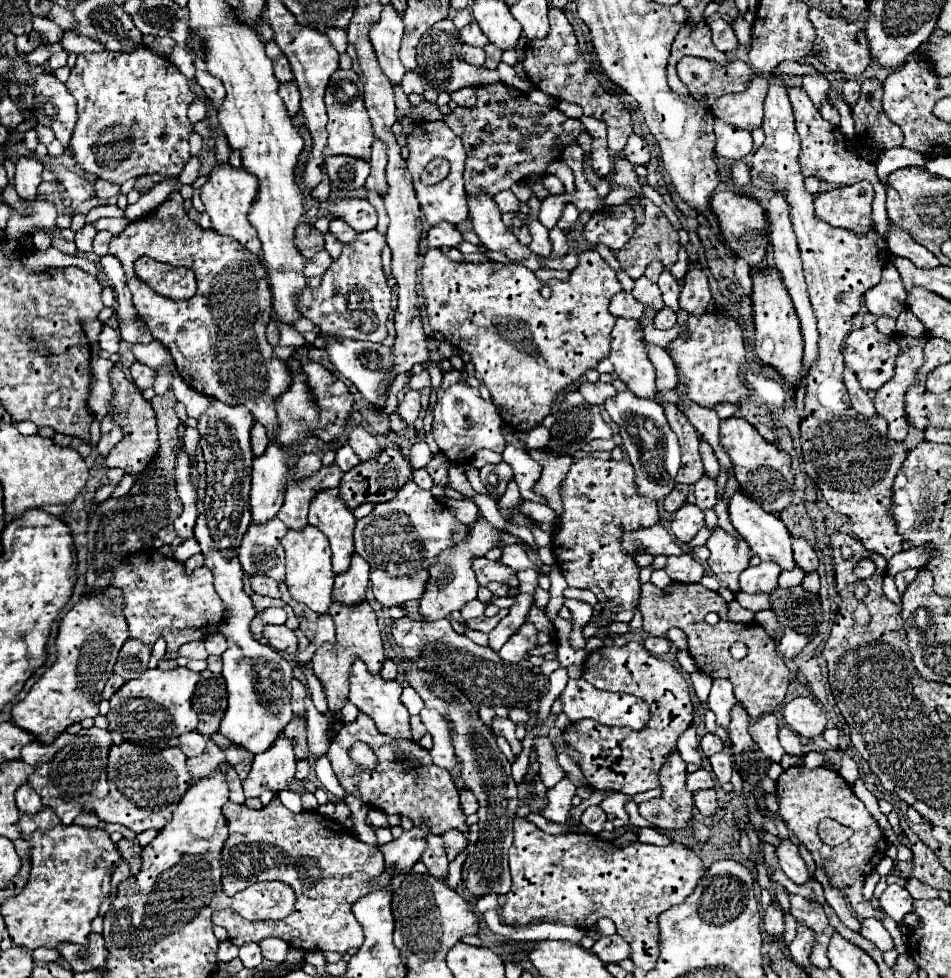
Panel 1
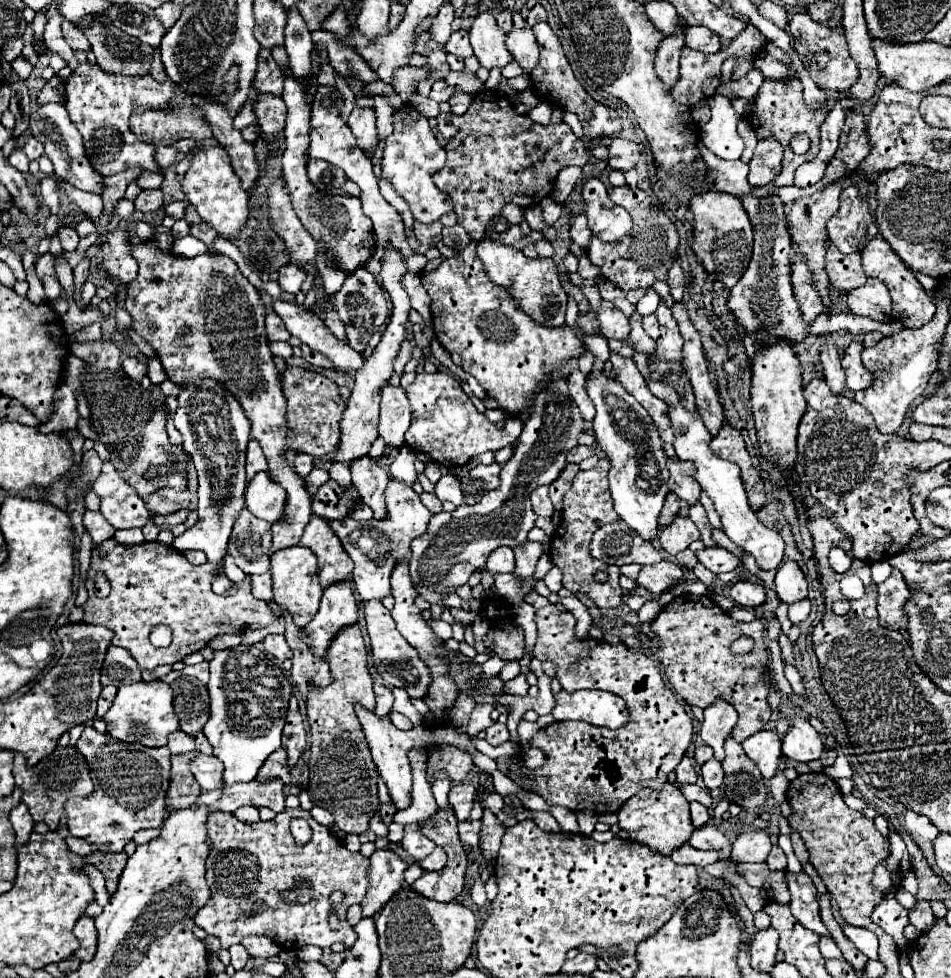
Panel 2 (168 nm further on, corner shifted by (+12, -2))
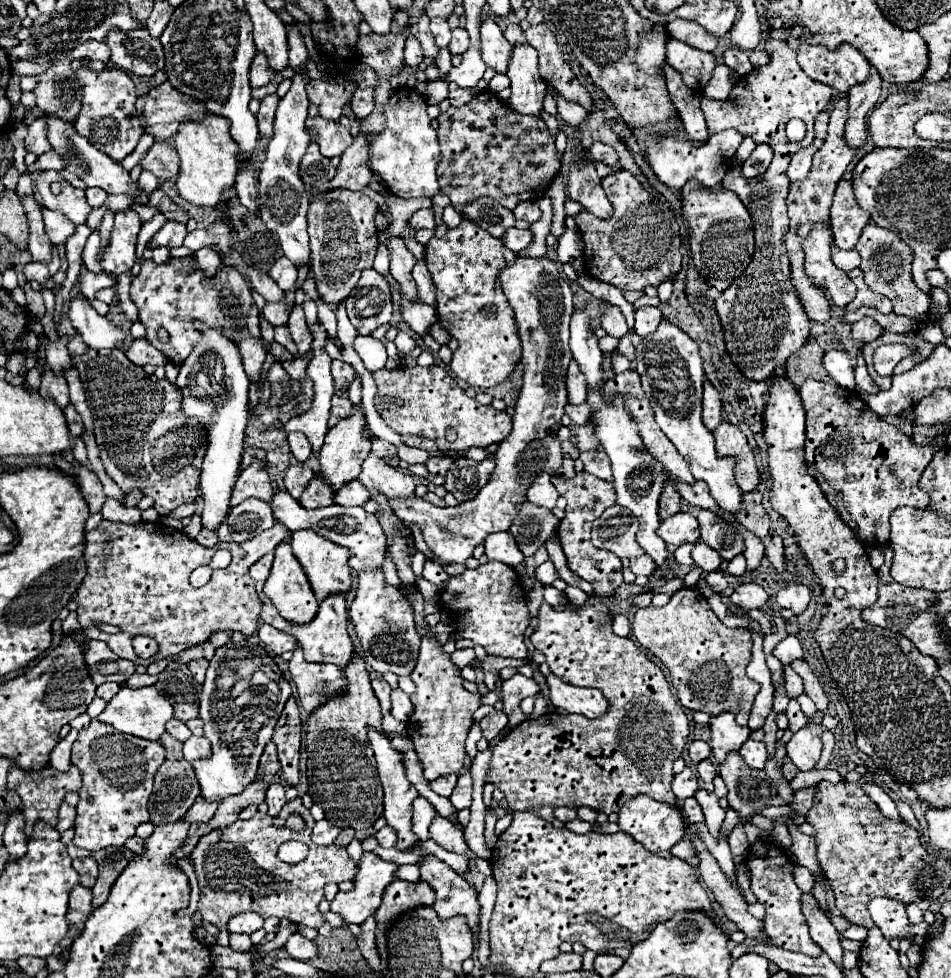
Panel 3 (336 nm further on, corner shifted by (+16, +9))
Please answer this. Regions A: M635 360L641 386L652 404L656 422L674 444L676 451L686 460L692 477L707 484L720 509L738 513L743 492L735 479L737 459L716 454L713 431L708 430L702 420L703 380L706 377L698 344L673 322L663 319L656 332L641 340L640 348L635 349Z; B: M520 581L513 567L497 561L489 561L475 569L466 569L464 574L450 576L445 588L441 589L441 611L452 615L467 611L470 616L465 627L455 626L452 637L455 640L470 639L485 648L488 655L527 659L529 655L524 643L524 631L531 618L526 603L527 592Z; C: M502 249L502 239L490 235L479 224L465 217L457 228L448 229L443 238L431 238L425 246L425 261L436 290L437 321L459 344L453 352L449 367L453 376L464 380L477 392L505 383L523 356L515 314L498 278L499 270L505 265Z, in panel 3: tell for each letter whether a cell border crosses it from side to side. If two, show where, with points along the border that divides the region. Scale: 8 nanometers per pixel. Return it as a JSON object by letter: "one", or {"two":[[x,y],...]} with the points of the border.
{"A":"one","B":"one","C":"one"}

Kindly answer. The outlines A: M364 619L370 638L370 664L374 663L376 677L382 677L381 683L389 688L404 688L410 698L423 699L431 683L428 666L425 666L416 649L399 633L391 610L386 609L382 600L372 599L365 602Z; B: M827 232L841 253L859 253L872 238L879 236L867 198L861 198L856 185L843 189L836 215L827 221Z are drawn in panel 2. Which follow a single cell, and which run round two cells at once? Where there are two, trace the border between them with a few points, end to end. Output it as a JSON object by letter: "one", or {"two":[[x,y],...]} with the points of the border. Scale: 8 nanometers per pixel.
{"A":"one","B":"one"}

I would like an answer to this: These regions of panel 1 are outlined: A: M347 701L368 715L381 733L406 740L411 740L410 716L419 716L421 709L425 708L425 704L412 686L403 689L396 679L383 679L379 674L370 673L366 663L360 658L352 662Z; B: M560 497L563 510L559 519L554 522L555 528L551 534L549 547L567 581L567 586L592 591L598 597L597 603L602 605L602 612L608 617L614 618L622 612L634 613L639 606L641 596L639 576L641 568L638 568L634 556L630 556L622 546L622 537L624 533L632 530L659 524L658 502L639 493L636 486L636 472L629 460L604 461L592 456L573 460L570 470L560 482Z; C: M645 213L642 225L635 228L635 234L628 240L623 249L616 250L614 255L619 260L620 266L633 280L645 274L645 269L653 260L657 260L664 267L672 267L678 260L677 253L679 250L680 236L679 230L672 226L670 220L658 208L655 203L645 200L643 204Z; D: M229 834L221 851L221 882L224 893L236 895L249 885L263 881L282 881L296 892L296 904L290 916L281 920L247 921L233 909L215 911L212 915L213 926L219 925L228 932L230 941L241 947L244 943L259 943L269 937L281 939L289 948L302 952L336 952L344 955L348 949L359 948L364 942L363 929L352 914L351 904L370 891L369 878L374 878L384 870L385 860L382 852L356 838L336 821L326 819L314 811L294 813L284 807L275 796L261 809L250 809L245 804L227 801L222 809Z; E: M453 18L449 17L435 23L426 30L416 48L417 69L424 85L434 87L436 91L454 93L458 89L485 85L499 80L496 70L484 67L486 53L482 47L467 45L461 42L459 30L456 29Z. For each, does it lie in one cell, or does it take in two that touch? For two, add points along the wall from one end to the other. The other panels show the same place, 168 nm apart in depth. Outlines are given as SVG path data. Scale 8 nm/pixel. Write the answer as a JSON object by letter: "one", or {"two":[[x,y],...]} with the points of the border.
{"A":{"two":[[403,689],[400,699],[411,715]]},"B":"one","C":"one","D":"one","E":{"two":[[462,43],[460,45],[460,55],[471,64],[483,66]]}}

